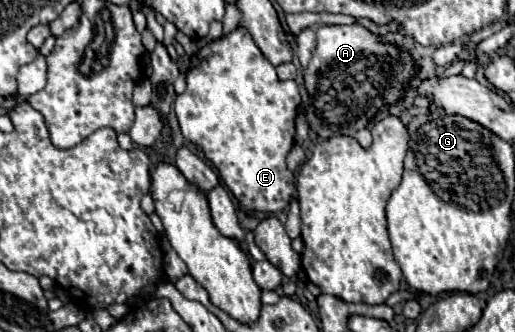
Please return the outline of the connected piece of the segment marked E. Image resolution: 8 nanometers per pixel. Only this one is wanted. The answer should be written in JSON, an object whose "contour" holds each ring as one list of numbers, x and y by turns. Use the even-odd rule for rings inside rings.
{"contour":[[242,28,200,48,190,58,186,84,186,92,174,102,182,136,202,150,246,212,284,210,294,192,294,174,286,168,286,156,294,146,298,84,280,80]]}

